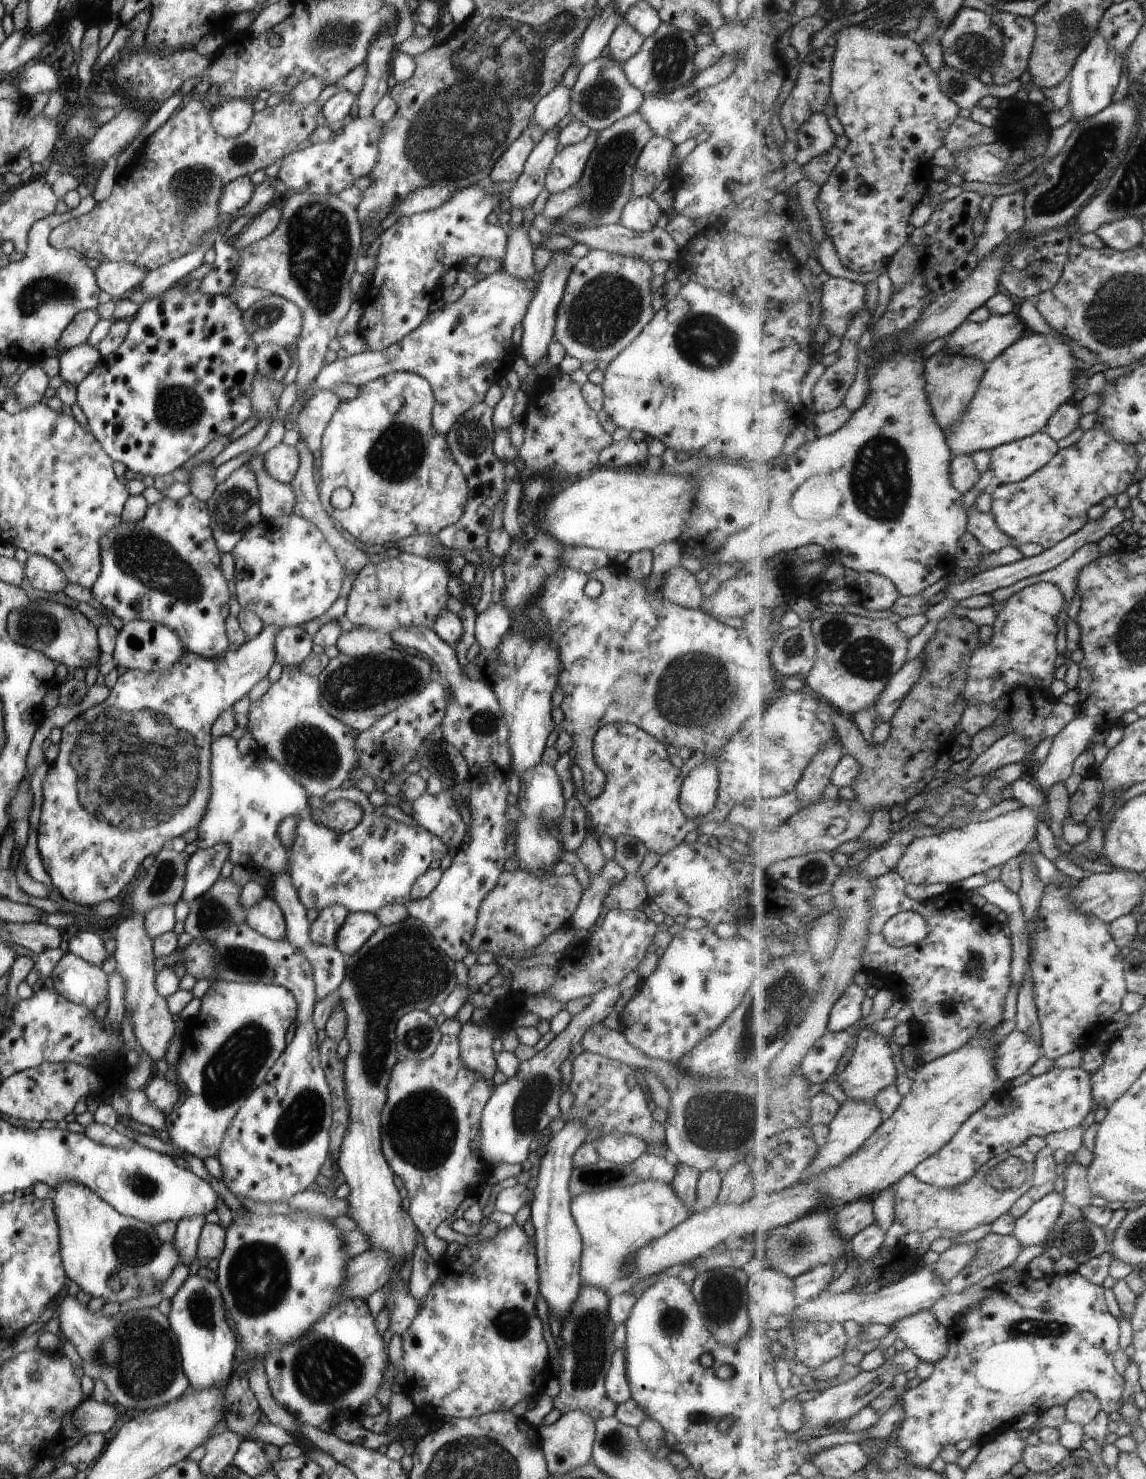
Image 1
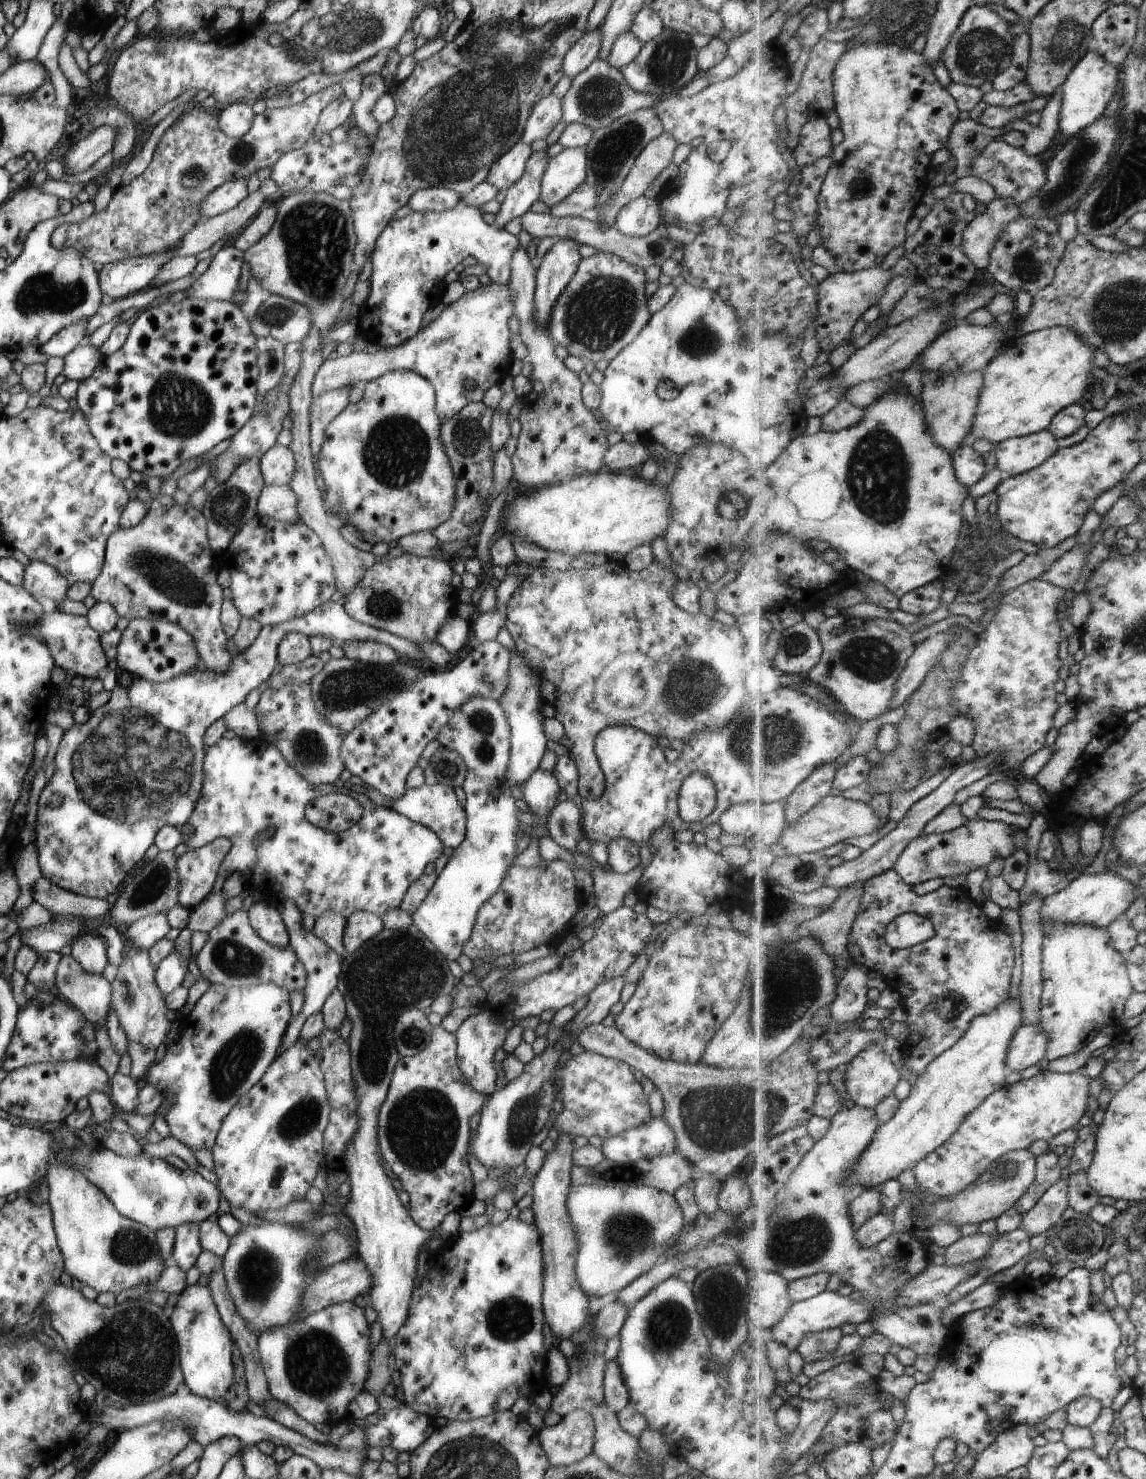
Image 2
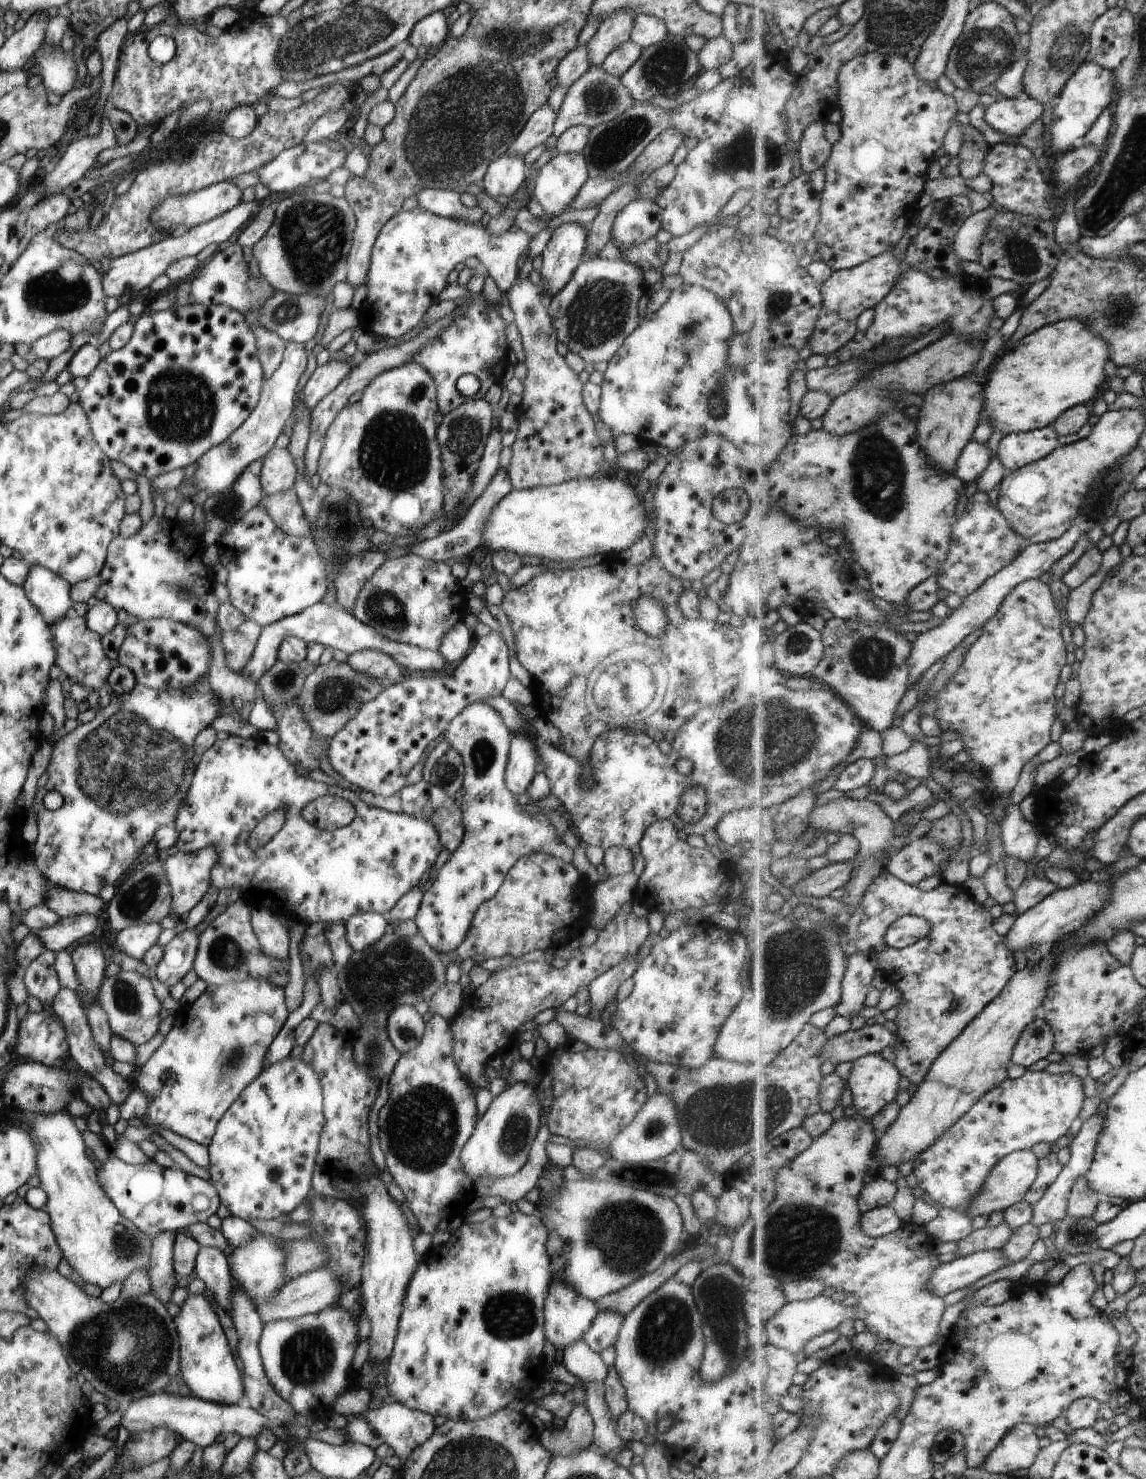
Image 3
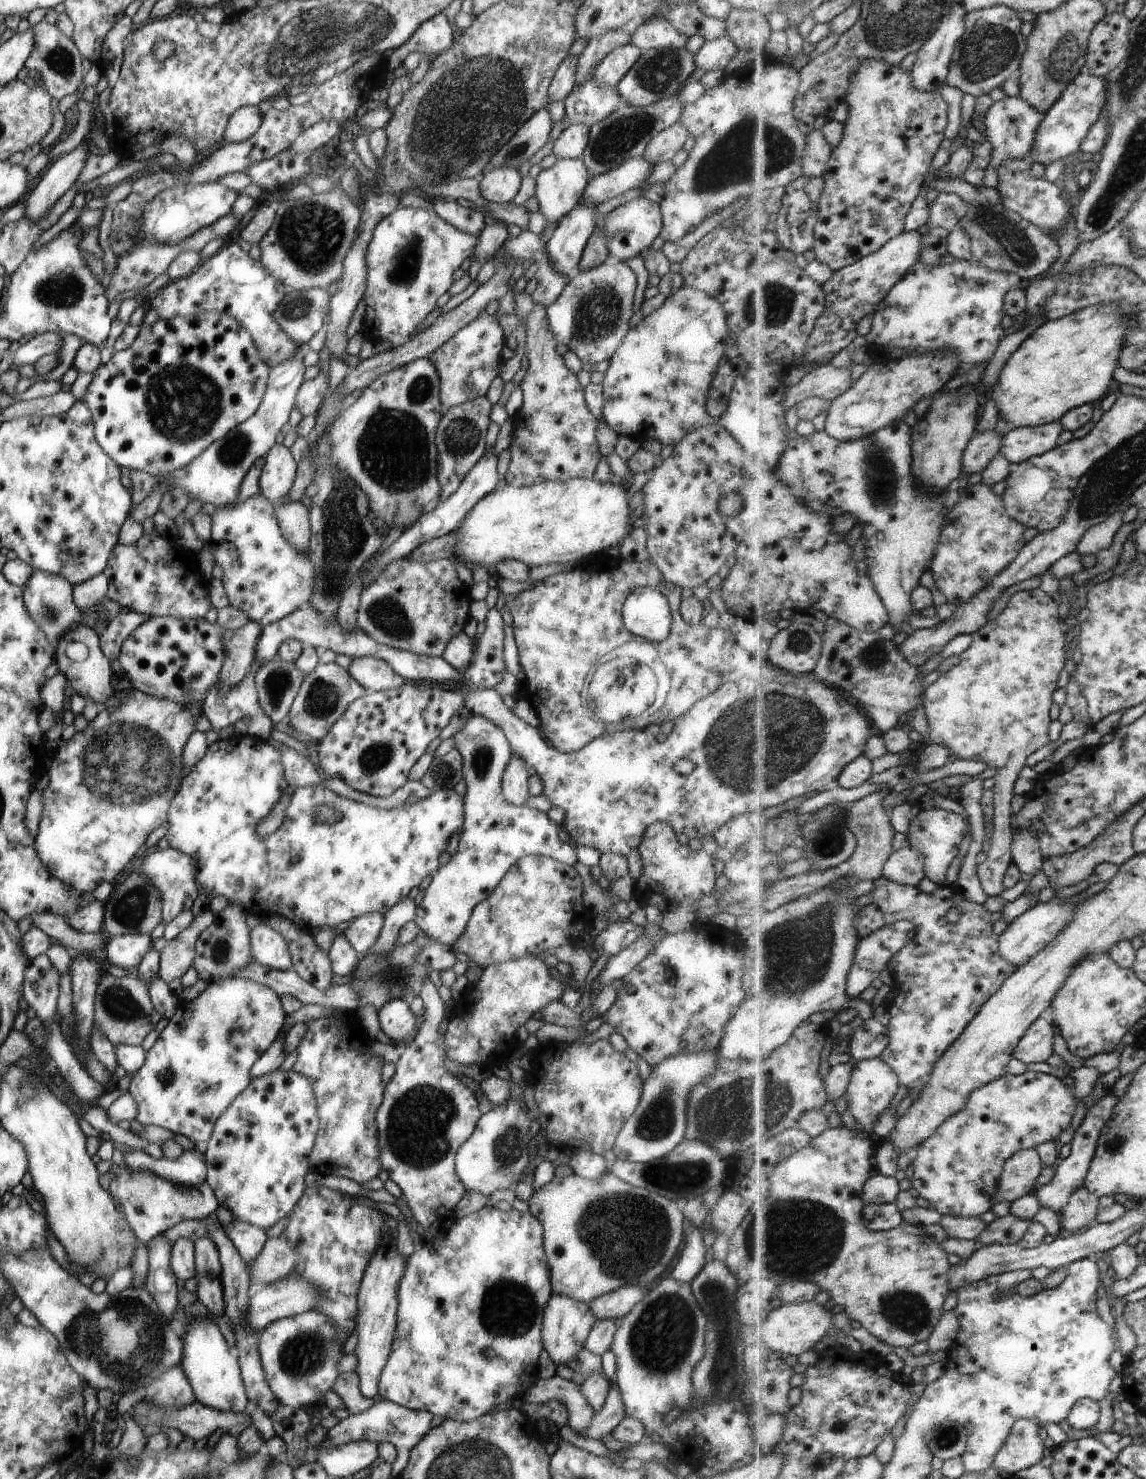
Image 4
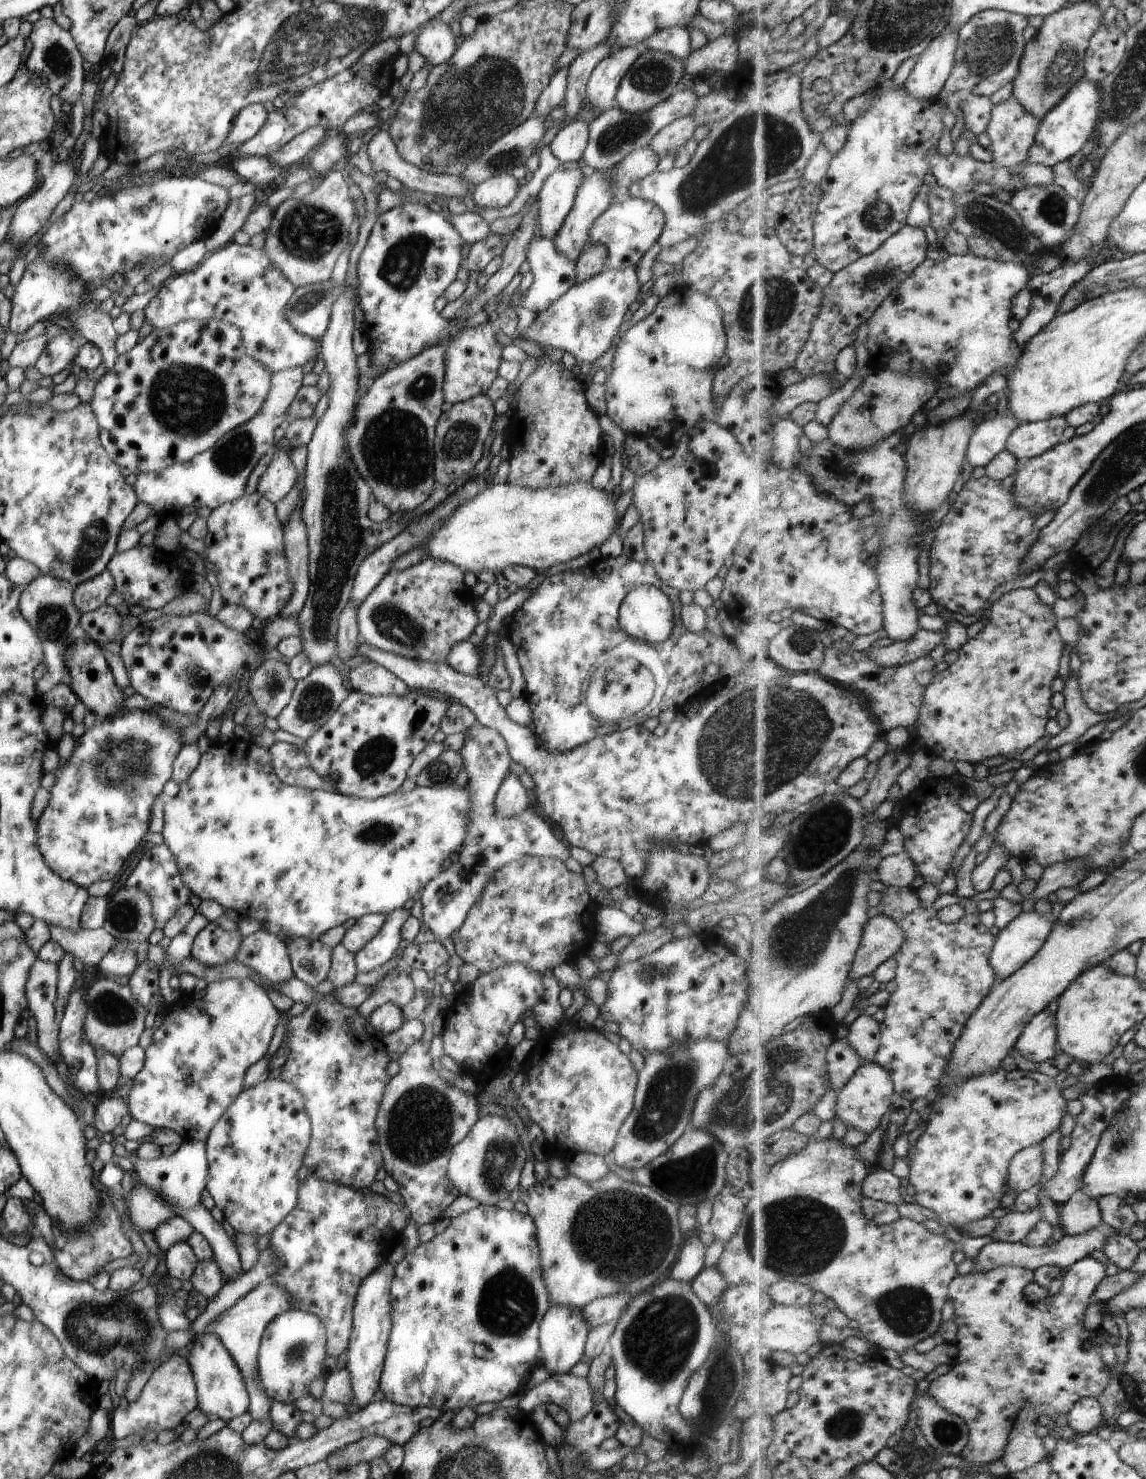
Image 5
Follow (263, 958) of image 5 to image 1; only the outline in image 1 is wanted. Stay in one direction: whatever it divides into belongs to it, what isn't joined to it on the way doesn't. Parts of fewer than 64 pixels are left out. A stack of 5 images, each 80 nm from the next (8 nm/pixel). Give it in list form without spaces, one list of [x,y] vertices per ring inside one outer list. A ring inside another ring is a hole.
[[[266,893],[245,912],[245,923],[258,935],[272,941],[285,938],[285,921],[278,904]]]

